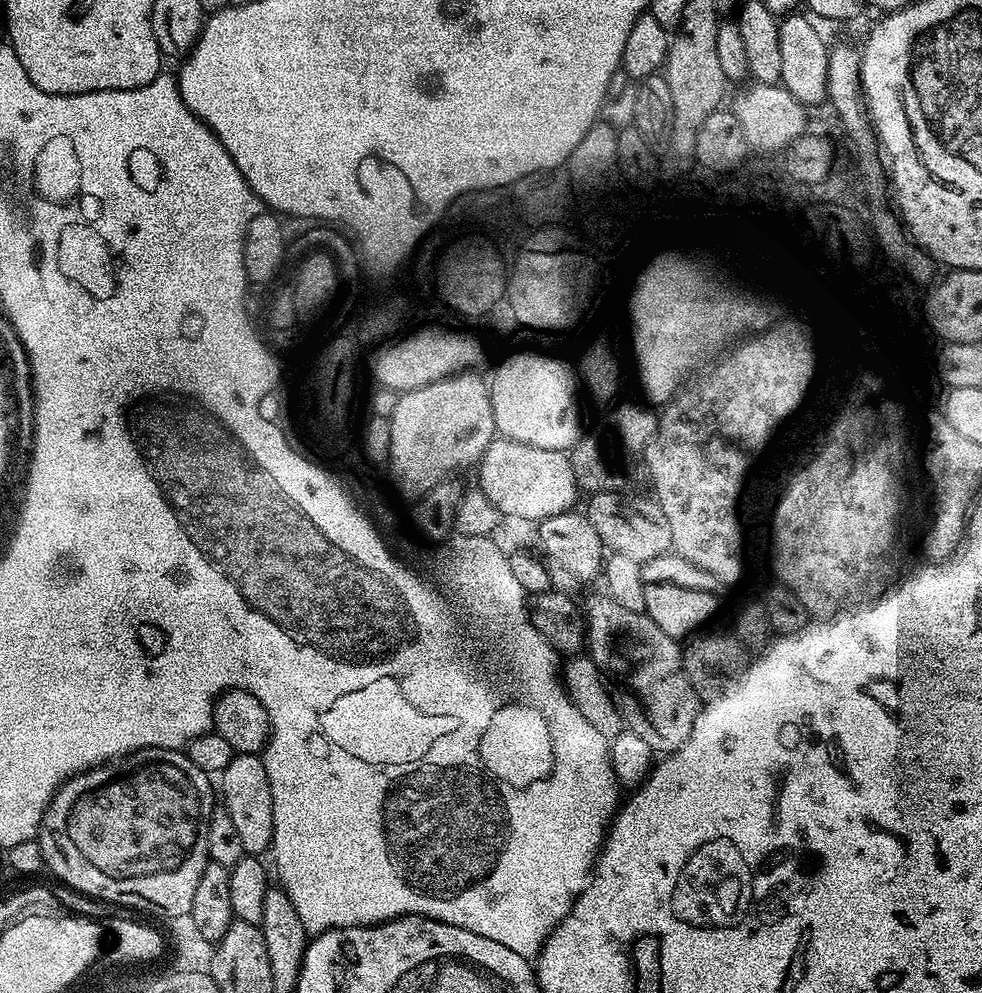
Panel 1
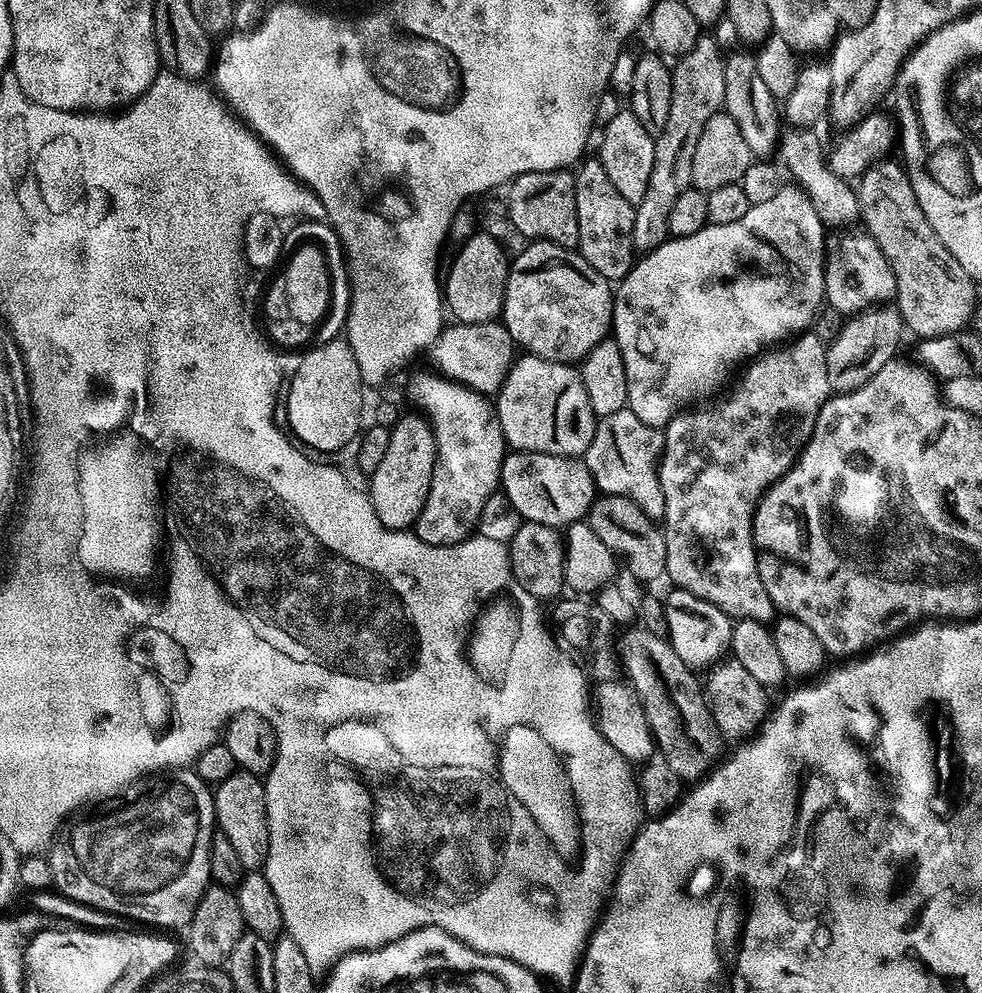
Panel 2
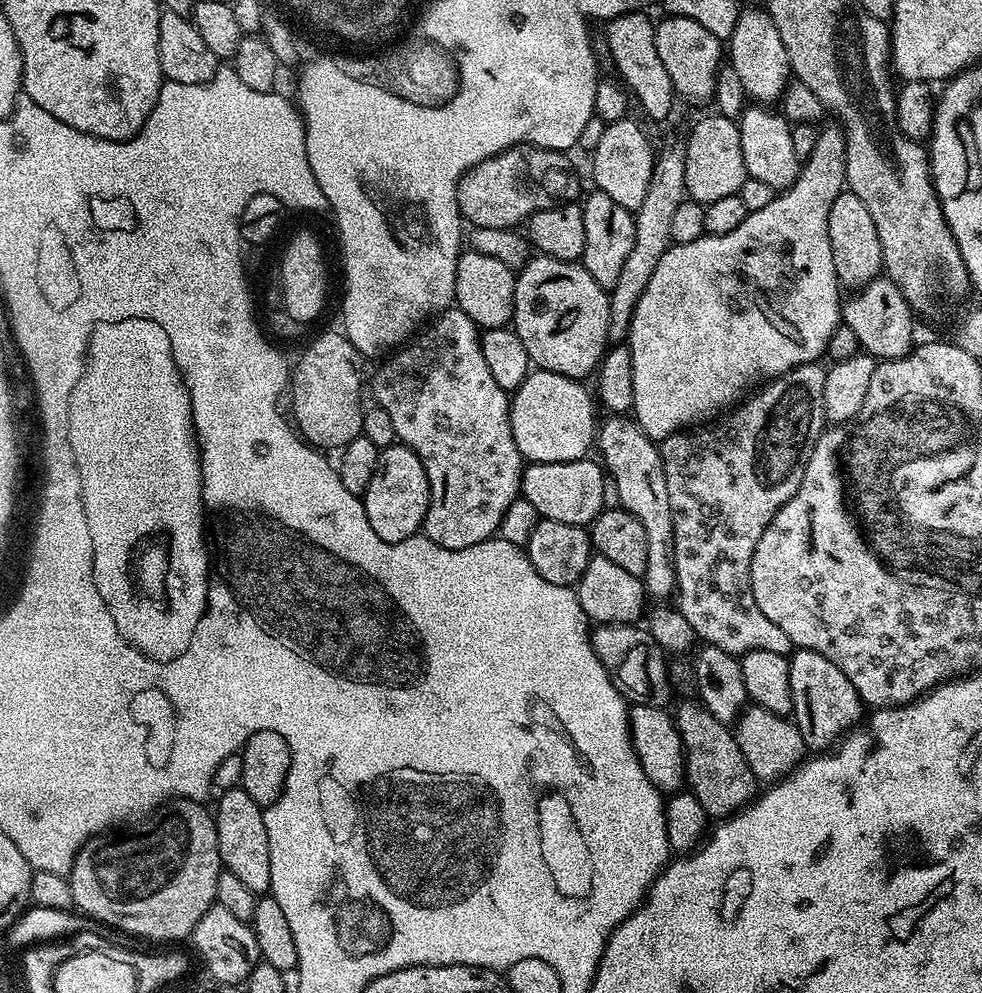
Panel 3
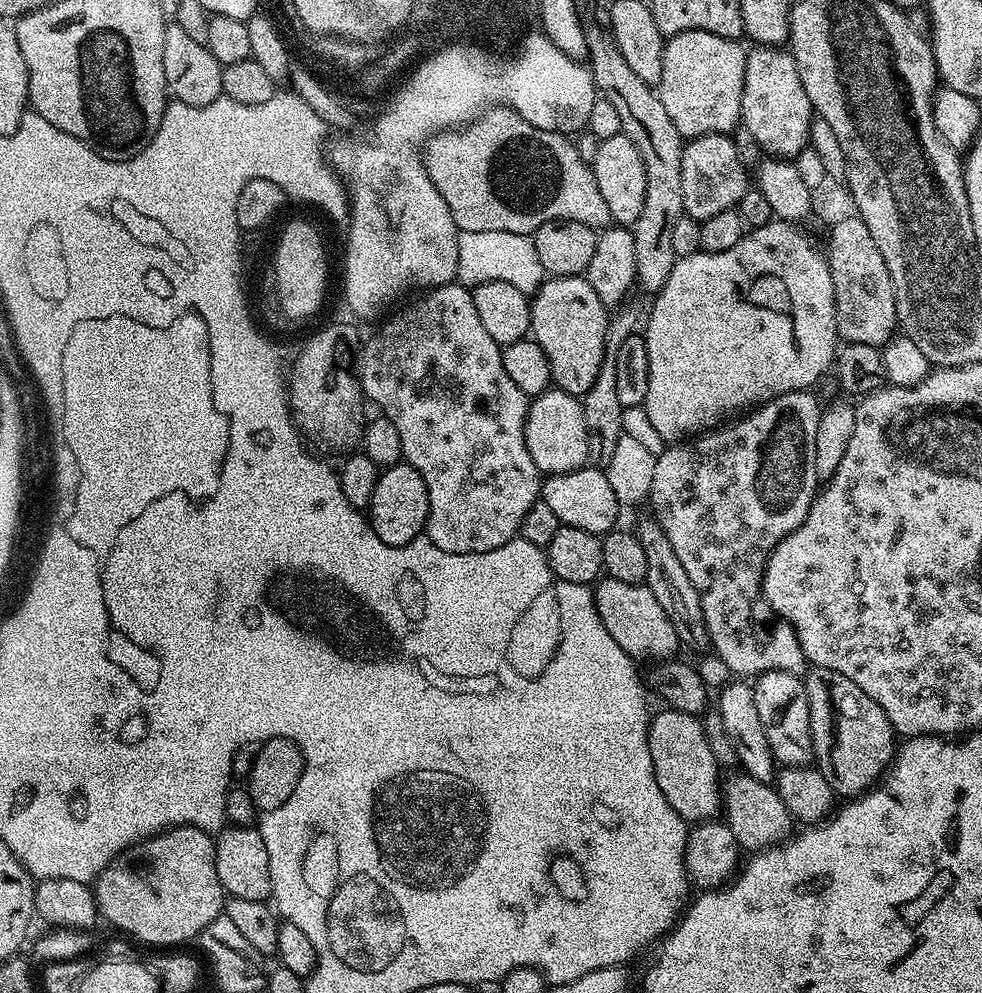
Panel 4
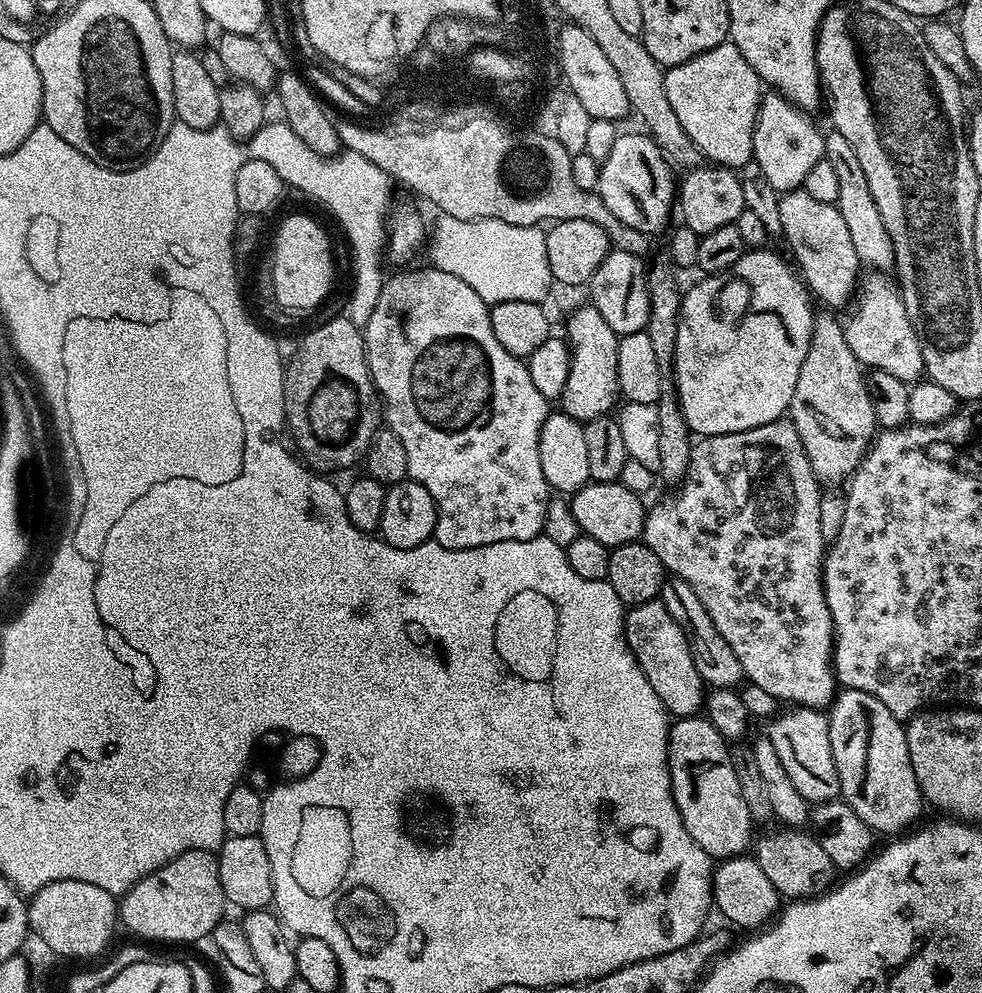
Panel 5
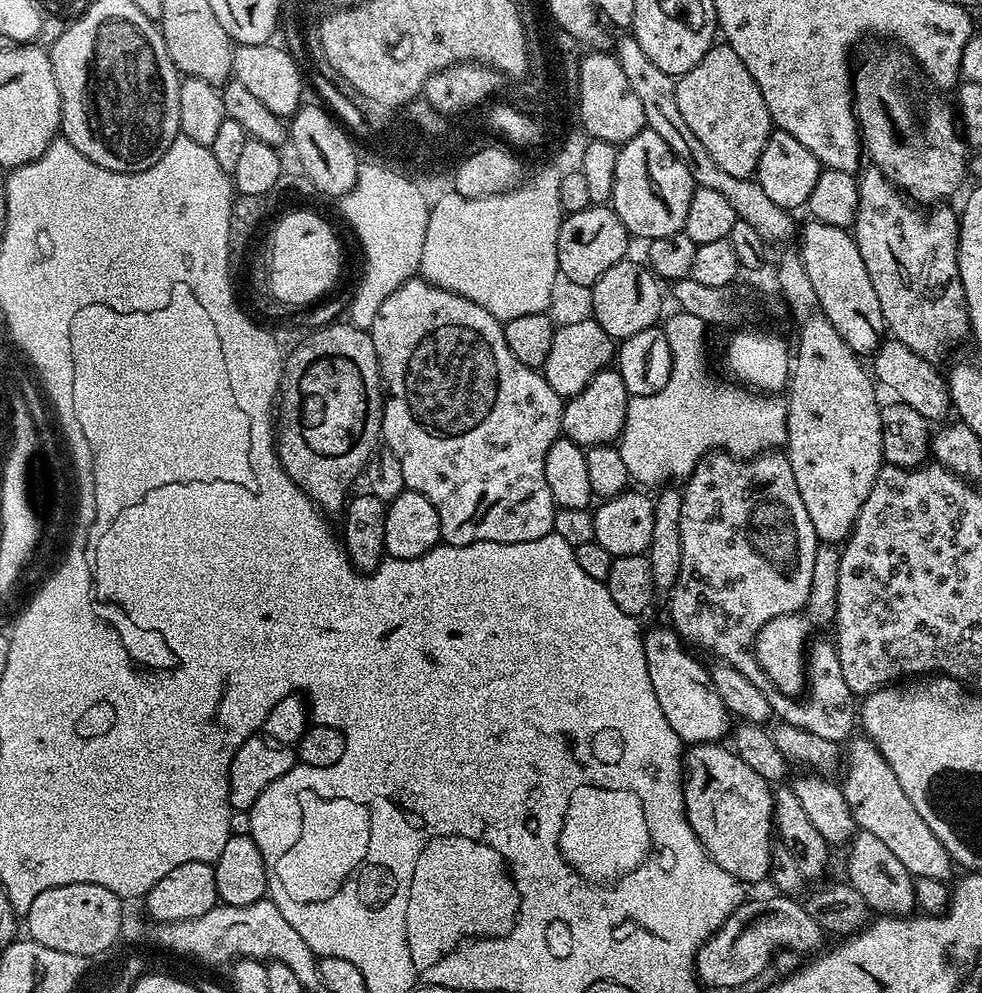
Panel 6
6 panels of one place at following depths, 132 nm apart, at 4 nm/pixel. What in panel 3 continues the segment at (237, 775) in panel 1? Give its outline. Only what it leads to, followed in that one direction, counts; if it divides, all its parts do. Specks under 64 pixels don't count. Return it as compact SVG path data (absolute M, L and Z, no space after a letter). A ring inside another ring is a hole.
M244 787L225 788L219 793L220 801L214 807L220 863L230 874L244 883L251 892L264 894L272 887L270 882L270 842L266 838L264 809L259 808L246 794Z

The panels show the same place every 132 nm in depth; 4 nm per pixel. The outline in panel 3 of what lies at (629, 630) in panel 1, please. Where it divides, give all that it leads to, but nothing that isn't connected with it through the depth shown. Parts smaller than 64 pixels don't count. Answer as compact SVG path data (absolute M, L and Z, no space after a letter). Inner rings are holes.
M699 702L675 709L674 719L684 743L684 775L692 795L702 802L709 817L727 818L739 812L757 795L758 781L750 766L746 766L742 750L738 750L733 729L718 722L718 718L714 718L714 714Z

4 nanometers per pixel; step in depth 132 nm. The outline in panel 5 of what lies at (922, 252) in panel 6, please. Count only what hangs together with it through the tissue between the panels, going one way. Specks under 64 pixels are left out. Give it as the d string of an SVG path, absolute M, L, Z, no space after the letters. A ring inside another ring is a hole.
M834 130L829 131L824 138L824 159L830 162L830 167L834 169L838 178L836 209L846 221L861 265L872 270L891 269L896 263L894 246L890 242L890 234L886 234L886 226L882 226L882 214L878 214L878 206L874 206L874 194L870 194L870 186L866 186L866 174L862 174L862 166L854 155L850 142L846 142L842 134Z

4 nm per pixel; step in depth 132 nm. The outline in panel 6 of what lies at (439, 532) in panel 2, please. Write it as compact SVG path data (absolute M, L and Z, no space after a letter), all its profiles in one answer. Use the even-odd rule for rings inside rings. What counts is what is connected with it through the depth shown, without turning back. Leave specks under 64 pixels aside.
M413 278L406 281L382 306L378 309L378 318L374 318L371 326L372 341L376 357L380 363L380 378L386 389L384 396L384 419L382 421L382 440L398 457L402 466L402 478L405 489L409 492L422 494L438 510L440 519L440 538L445 544L466 546L474 542L534 542L534 538L542 538L552 531L552 523L558 511L552 500L550 486L546 486L546 470L544 459L546 450L554 446L554 442L561 439L562 414L566 403L565 397L559 396L546 382L543 371L522 366L514 354L510 354L510 346L506 346L504 325L495 320L482 306L458 295L448 292L438 285L429 284L423 278Z

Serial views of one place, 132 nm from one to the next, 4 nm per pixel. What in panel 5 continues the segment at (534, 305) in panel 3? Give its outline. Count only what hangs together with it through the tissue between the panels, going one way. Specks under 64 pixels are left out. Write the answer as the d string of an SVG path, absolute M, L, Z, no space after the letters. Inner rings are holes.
M584 302L581 308L572 312L568 320L566 343L572 353L570 370L566 386L562 386L559 407L569 416L581 422L587 422L599 416L609 415L617 407L616 400L621 399L618 382L618 346L620 337L598 314L591 302Z

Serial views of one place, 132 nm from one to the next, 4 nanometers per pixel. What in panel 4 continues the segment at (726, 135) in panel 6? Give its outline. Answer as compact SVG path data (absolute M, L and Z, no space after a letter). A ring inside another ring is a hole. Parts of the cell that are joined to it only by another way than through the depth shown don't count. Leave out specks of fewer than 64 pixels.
M686 30L665 39L658 91L680 136L735 133L742 120L742 86L748 57L748 48L742 45L740 40L718 38L718 34L706 30Z

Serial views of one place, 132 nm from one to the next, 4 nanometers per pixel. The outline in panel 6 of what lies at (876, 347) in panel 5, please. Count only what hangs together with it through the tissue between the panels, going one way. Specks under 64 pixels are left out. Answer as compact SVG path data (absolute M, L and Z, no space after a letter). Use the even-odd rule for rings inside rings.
M895 338L885 339L876 349L871 360L870 368L875 379L881 385L884 383L896 395L893 397L899 403L918 410L918 414L922 414L929 422L943 421L947 417L944 415L953 411L948 382L942 372L936 369L939 367L933 361L914 354L914 350L910 350L910 346L906 346L902 341Z

